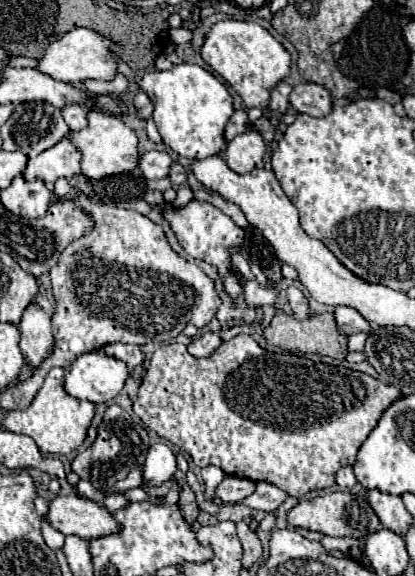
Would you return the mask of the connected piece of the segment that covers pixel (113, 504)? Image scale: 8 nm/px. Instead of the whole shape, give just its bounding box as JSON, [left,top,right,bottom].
[102,494,128,512]

